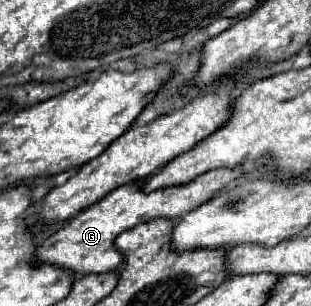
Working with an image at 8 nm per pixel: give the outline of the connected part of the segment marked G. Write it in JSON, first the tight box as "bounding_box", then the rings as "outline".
{"bounding_box":[35,163,253,275],"outline":[[[245,163],[241,167],[233,169],[213,169],[207,171],[205,175],[193,179],[191,183],[177,185],[177,187],[165,187],[157,189],[153,193],[141,193],[139,183],[133,185],[123,185],[115,191],[111,191],[107,197],[97,201],[95,205],[87,207],[85,211],[77,213],[65,227],[61,227],[57,233],[53,233],[49,239],[45,239],[37,249],[35,249],[35,259],[45,265],[53,265],[59,269],[67,269],[73,275],[101,275],[117,269],[121,265],[121,253],[113,247],[113,241],[117,235],[123,231],[129,231],[141,223],[153,221],[153,219],[177,219],[191,209],[199,207],[207,199],[211,199],[219,189],[235,181],[241,173],[253,171],[253,163]]]}

